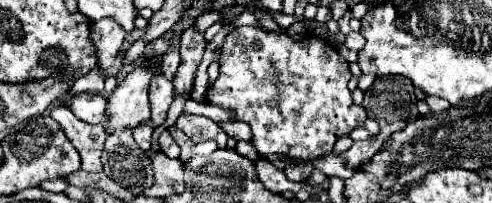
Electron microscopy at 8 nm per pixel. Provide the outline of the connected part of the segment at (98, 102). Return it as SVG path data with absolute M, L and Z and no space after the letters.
M82 92L82 94L74 94L70 98L66 98L62 102L64 106L72 108L74 116L88 122L88 124L106 124L106 98L100 94L90 94L90 92Z

